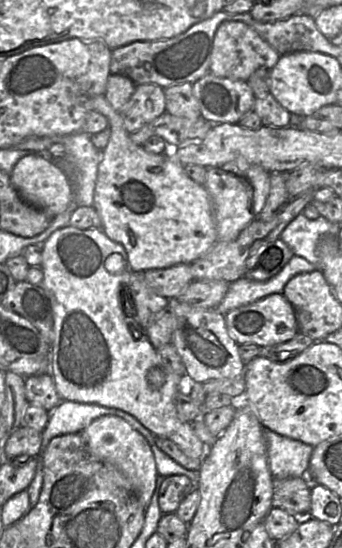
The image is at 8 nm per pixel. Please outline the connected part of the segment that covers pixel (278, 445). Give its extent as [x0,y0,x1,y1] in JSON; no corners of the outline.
[264,429,312,479]

